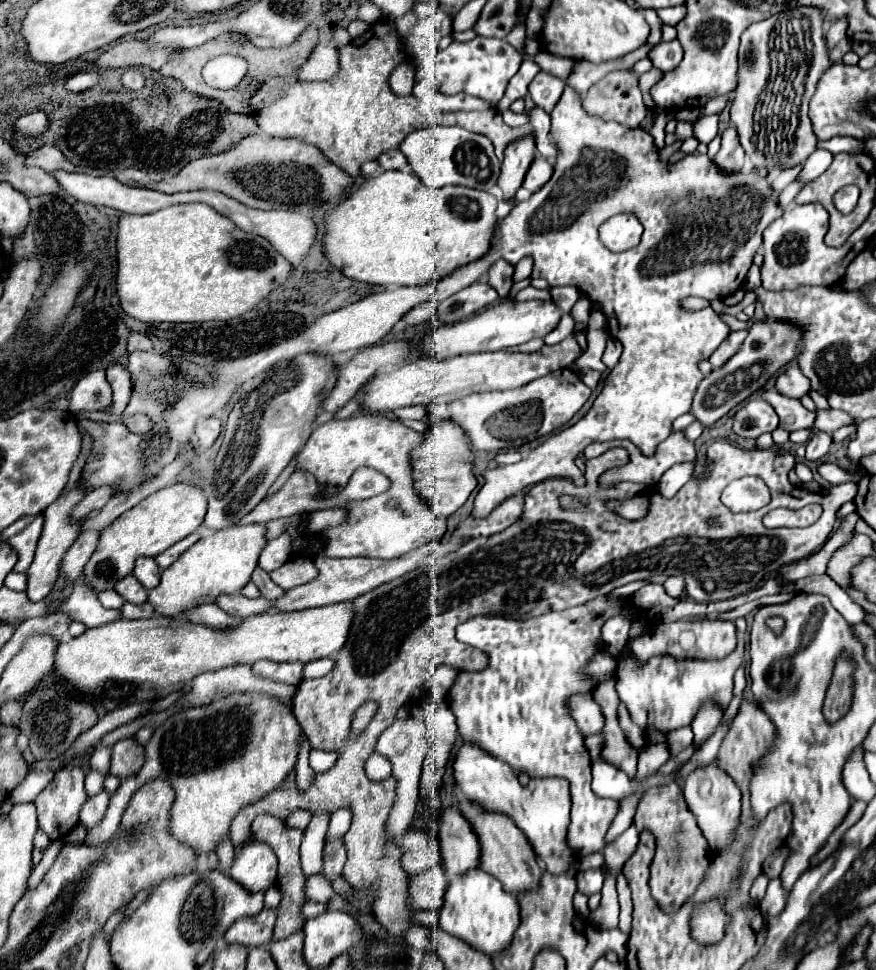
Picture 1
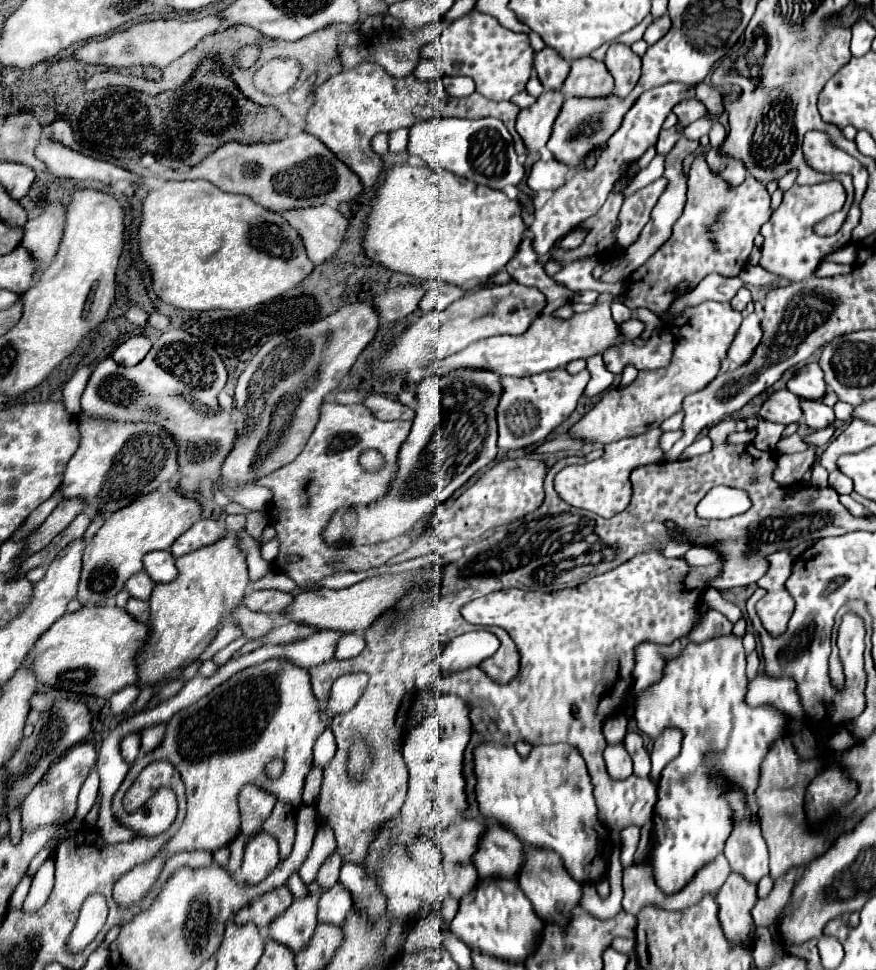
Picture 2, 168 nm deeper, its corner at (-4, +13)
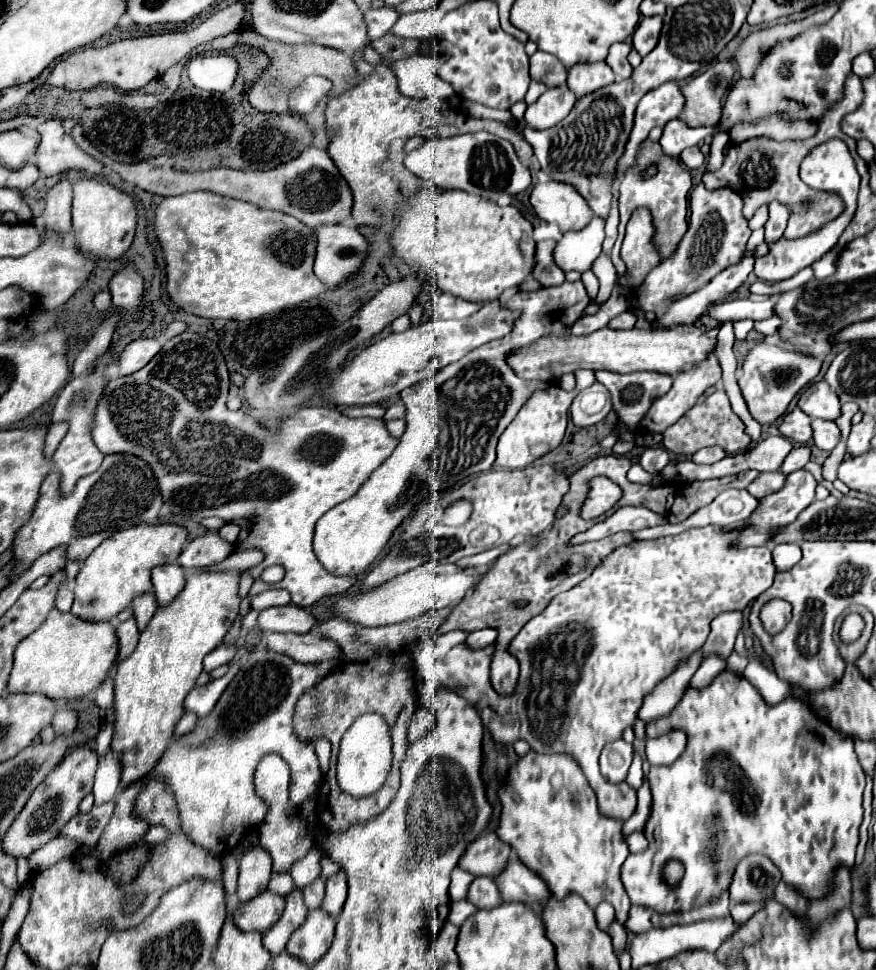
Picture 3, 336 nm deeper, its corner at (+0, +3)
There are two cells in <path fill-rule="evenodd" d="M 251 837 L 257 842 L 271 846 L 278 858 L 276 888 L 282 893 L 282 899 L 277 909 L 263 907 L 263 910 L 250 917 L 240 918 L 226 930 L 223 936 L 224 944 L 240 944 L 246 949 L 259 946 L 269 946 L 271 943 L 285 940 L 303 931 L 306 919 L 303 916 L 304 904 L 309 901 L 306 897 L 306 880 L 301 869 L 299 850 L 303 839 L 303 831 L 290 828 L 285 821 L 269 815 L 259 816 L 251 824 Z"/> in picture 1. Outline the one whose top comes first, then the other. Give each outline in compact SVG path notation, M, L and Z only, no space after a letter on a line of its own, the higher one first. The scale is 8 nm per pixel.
M265 815L253 820L251 824L251 837L253 840L257 840L257 842L264 842L264 844L271 846L278 858L275 886L282 893L282 899L280 900L280 905L277 906L277 917L271 939L271 943L274 943L303 931L303 926L306 923L306 919L303 916L303 907L309 901L309 898L306 897L307 877L304 877L302 873L299 855L303 831L290 828L285 824L285 821L279 818Z
M263 907L263 910L250 917L240 918L226 930L224 944L240 944L246 949L269 946L273 936L277 909Z

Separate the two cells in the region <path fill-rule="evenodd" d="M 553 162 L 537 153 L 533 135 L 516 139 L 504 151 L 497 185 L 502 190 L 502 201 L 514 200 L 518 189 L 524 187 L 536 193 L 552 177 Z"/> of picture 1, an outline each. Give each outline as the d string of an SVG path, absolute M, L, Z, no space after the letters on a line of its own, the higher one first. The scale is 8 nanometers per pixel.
M532 134L509 143L504 151L504 160L501 162L497 181L498 188L502 190L502 201L514 200L536 153L537 148L535 148Z
M536 153L534 161L524 177L522 187L528 192L536 193L552 177L553 162L546 160L540 153Z

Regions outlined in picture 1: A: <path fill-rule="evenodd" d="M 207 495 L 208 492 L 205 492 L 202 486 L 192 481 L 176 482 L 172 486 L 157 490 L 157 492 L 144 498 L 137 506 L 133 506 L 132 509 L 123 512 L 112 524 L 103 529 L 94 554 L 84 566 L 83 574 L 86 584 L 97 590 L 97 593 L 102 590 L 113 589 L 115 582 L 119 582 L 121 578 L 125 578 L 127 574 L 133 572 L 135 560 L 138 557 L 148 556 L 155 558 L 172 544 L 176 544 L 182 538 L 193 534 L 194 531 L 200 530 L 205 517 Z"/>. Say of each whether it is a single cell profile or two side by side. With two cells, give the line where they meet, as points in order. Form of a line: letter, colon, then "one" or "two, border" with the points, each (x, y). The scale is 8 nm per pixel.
A: one

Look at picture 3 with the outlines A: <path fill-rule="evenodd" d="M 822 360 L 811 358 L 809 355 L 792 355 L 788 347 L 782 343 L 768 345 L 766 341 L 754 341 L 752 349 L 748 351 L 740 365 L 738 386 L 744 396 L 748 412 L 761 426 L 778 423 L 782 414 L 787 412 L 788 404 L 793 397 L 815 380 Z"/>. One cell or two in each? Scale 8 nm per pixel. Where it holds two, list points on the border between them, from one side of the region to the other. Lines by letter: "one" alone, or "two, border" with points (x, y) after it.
A: one

